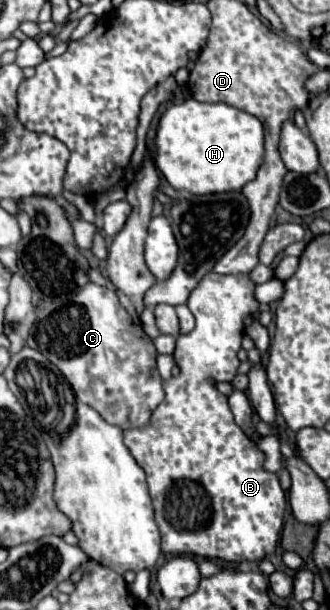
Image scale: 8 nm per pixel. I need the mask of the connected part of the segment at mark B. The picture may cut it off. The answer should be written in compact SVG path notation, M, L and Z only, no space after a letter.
M209 272L199 282L199 286L191 292L187 300L187 306L193 312L197 326L191 332L177 336L177 348L173 354L177 366L181 368L181 374L177 378L163 380L165 400L153 410L149 424L123 432L125 446L131 450L133 458L147 474L163 552L243 562L265 560L277 548L285 512L285 492L279 486L279 478L263 470L263 454L235 424L227 396L223 396L215 388L217 382L231 382L237 374L237 352L245 334L243 318L255 312L259 306L253 296L253 288L255 284L247 278L247 274L223 276Z

